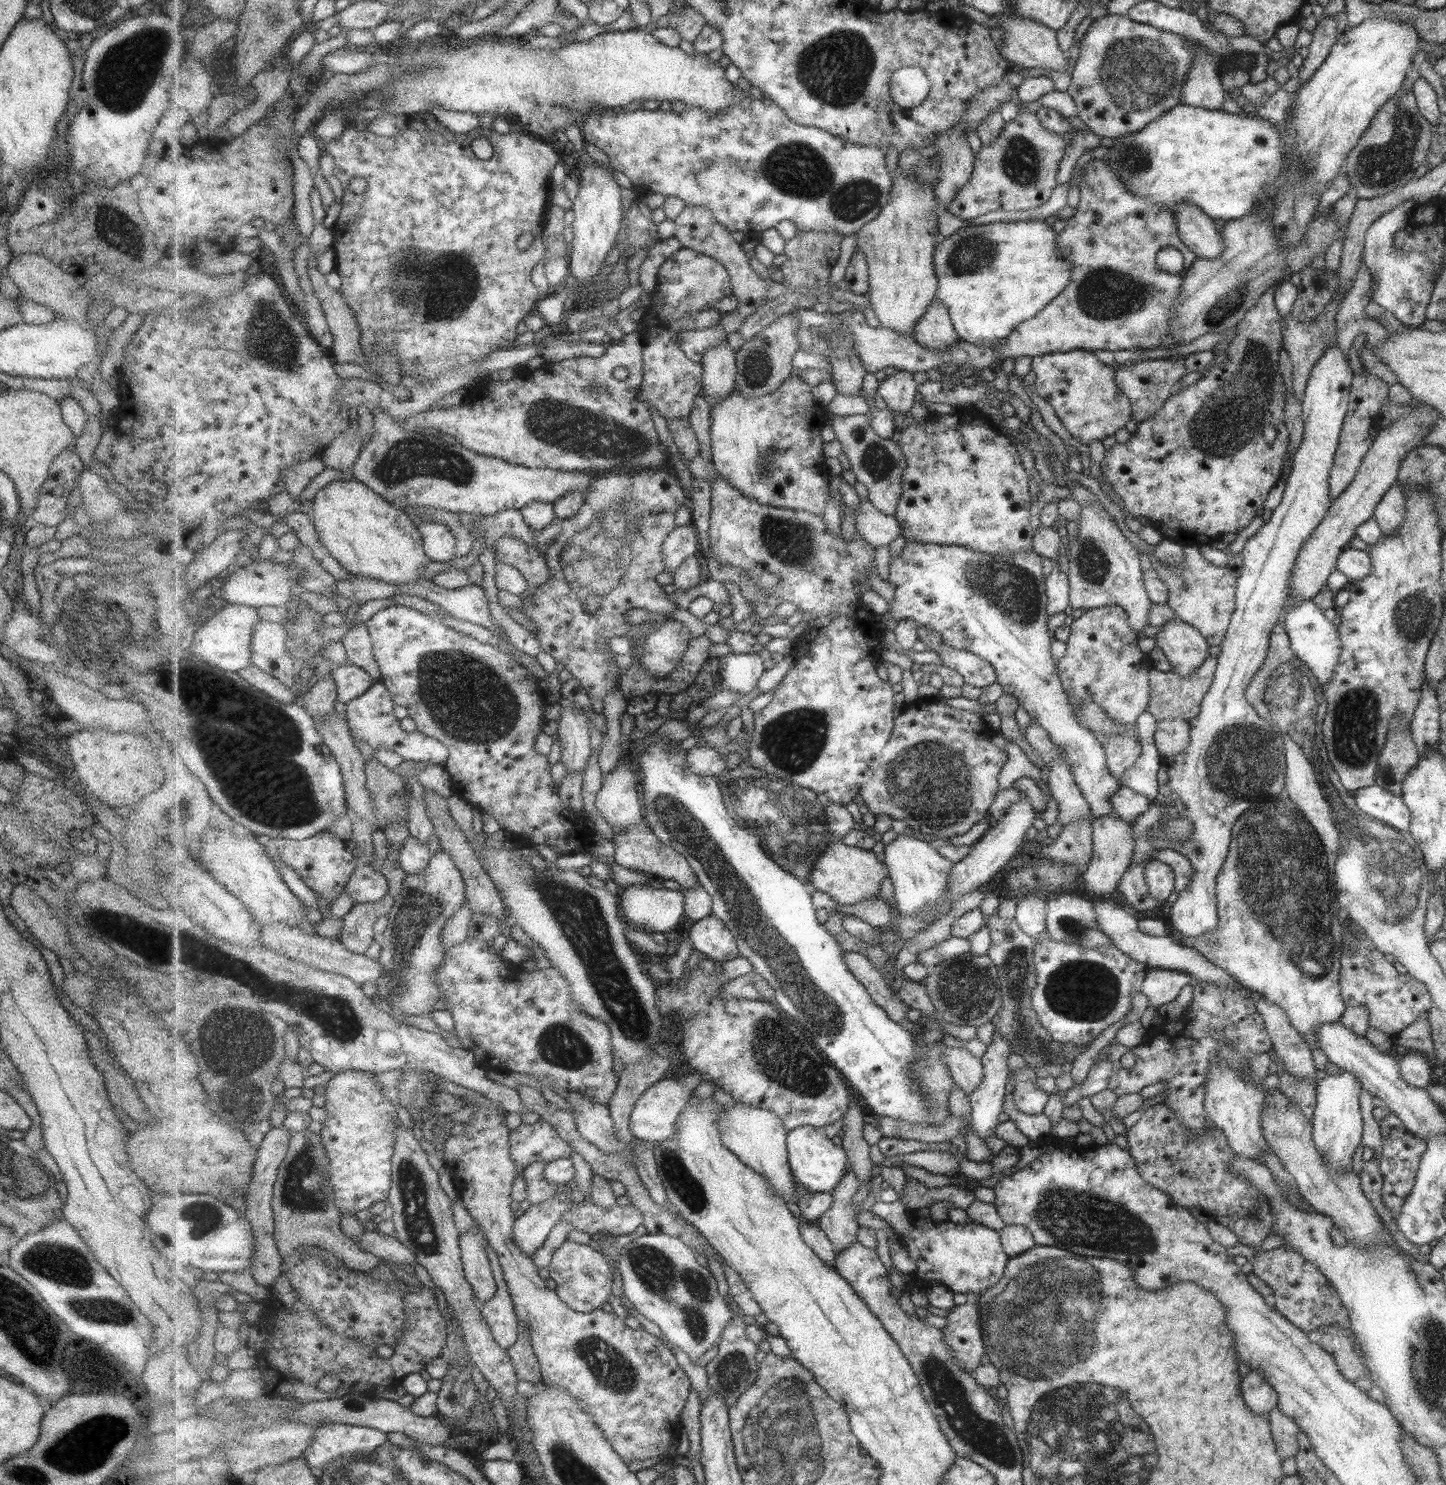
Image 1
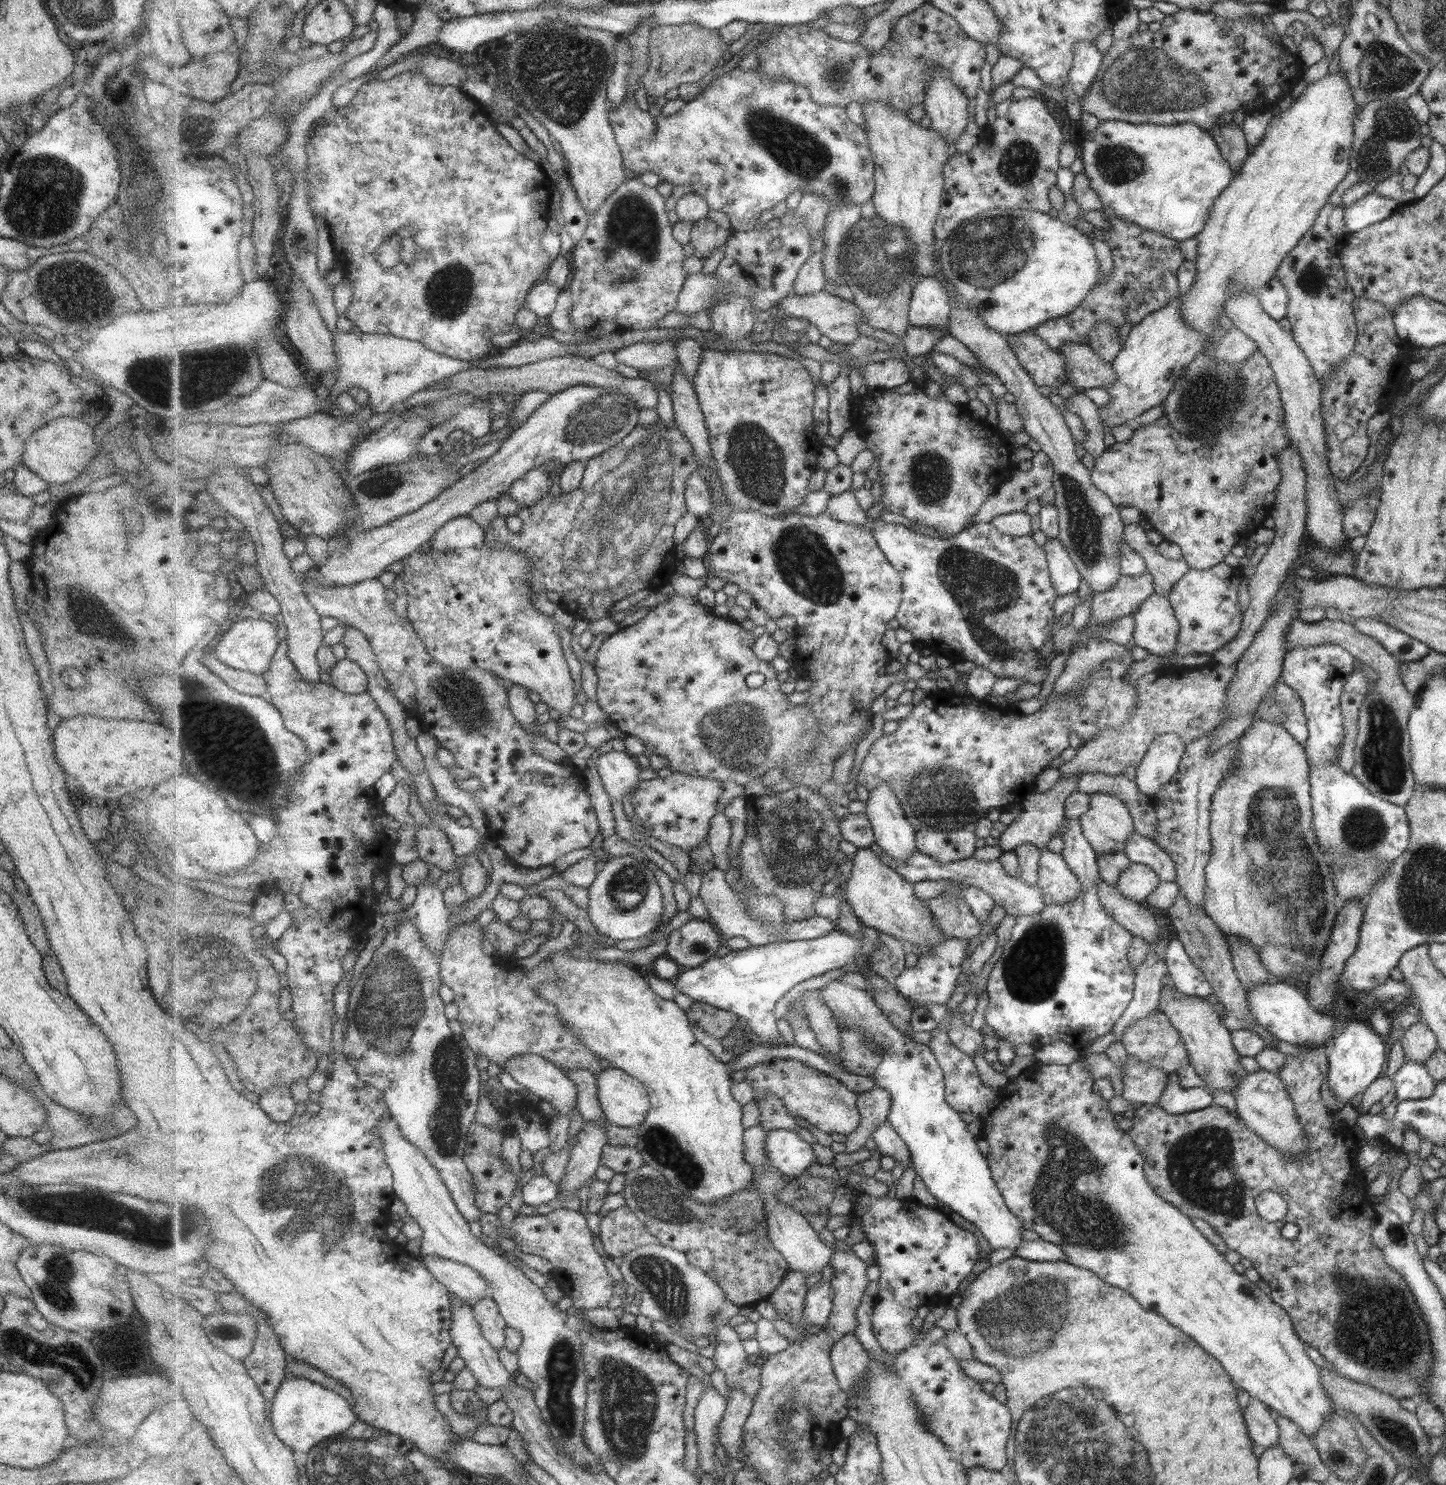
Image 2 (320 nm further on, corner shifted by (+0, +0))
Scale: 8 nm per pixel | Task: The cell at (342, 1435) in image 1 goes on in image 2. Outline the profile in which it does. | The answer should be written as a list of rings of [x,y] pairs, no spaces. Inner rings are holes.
[[[285,1377],[275,1395],[271,1420],[275,1435],[294,1451],[308,1452],[319,1442],[351,1429],[359,1415],[343,1395],[308,1378]]]

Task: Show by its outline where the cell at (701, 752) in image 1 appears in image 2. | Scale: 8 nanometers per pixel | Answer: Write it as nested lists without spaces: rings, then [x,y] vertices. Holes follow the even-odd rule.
[[[677,772],[667,777],[641,781],[635,796],[631,799],[637,816],[644,822],[644,826],[649,829],[650,834],[667,844],[678,846],[683,852],[693,854],[696,850],[701,850],[704,842],[710,838],[712,820],[717,814],[717,802],[721,798],[721,794],[723,794],[722,782],[712,778]]]

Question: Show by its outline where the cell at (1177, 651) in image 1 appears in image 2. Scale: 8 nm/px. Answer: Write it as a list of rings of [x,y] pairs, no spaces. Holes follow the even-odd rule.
[[[1151,594],[1131,615],[1133,617],[1132,638],[1139,648],[1143,648],[1148,654],[1158,656],[1169,656],[1173,652],[1178,640],[1178,619],[1174,617],[1174,609],[1169,598]]]

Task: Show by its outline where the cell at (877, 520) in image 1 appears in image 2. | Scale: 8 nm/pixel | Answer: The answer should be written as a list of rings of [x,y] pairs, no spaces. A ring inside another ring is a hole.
[[[853,491],[831,495],[824,513],[829,513],[833,519],[838,519],[839,522],[862,527],[868,527],[868,523],[870,522],[866,511],[859,506],[859,502],[857,502]]]

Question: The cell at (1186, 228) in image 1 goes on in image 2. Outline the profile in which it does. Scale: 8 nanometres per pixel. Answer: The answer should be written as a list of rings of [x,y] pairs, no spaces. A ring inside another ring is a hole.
[[[1238,290],[1234,296],[1226,300],[1225,316],[1232,322],[1232,326],[1240,330],[1245,336],[1255,341],[1260,353],[1267,359],[1274,378],[1277,380],[1278,390],[1281,393],[1282,406],[1285,408],[1284,426],[1289,446],[1299,453],[1303,473],[1305,473],[1305,529],[1309,536],[1329,551],[1336,551],[1347,538],[1342,531],[1342,506],[1337,500],[1333,477],[1327,468],[1327,456],[1324,440],[1324,430],[1320,415],[1320,382],[1314,375],[1313,369],[1292,339],[1292,334],[1285,332],[1277,321],[1271,320],[1259,306],[1257,297],[1252,290]]]

